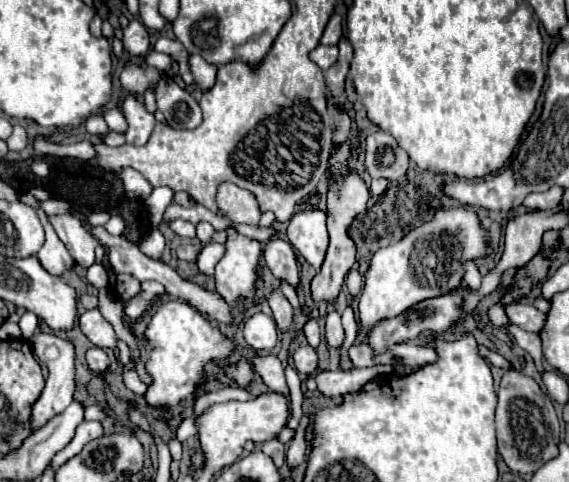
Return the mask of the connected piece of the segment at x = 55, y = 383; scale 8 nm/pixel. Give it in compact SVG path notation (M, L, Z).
M35 333L29 339L29 343L31 343L33 353L39 357L41 363L47 365L47 371L49 371L43 395L33 405L33 411L31 411L33 429L41 429L43 423L47 423L47 419L55 417L59 411L63 411L73 401L73 391L75 391L75 343L71 339L61 339L55 333Z

